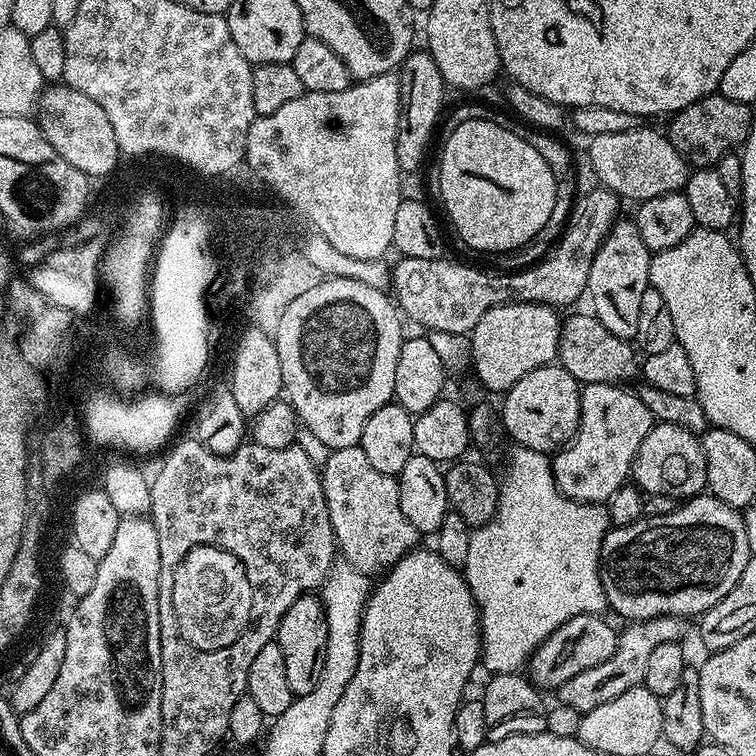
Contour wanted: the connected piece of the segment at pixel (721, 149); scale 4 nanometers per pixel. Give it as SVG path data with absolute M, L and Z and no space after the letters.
M719 94L703 96L698 102L686 106L667 121L668 140L682 154L693 169L712 168L728 152L737 151L748 136L754 122L753 109L742 102L734 102Z

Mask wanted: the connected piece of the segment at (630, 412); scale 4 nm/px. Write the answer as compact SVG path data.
M586 384L580 389L580 425L576 427L576 435L551 457L554 482L560 493L571 500L604 504L610 494L621 488L632 475L632 463L638 454L638 446L642 446L642 438L650 434L654 421L639 395L626 389L618 384Z

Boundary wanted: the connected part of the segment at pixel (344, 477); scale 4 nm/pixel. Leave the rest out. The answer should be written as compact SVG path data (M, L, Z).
M359 446L331 449L319 474L330 526L343 563L372 578L393 568L407 552L417 547L417 530L410 526L406 514L402 514L402 502L398 502L399 479L370 466Z

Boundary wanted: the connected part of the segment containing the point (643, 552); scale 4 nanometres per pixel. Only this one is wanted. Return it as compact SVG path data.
M701 494L685 499L673 512L665 516L641 518L638 522L634 522L625 528L609 527L608 533L604 536L602 550L600 551L600 581L602 582L602 590L608 599L608 608L611 611L616 611L624 619L624 622L653 620L659 616L678 616L681 618L693 616L693 618L699 618L705 612L710 611L719 600L726 598L726 594L730 594L730 590L734 590L738 578L742 578L742 570L746 570L746 562L749 555L743 515L726 502L719 500L717 496Z

